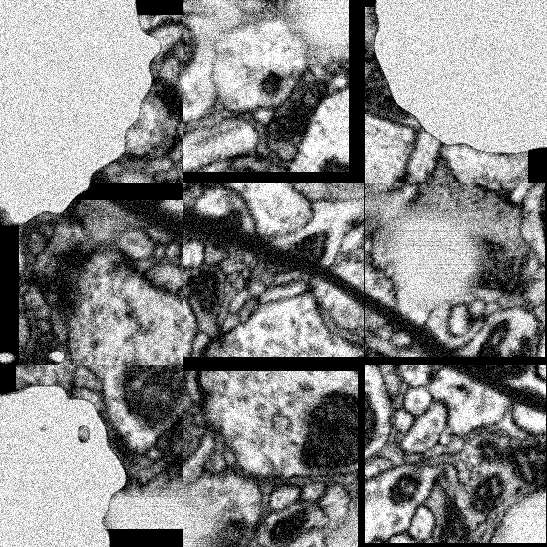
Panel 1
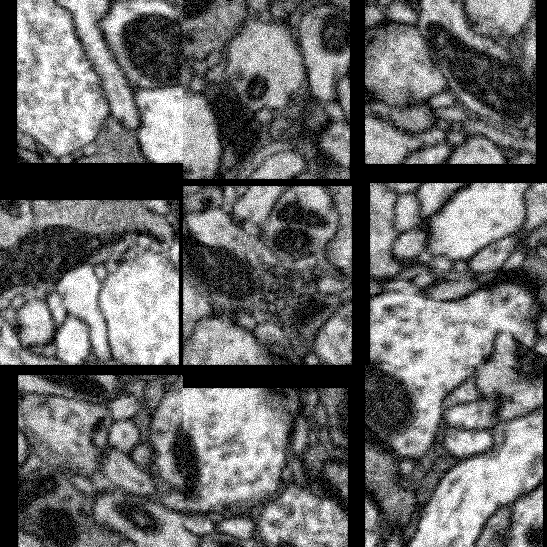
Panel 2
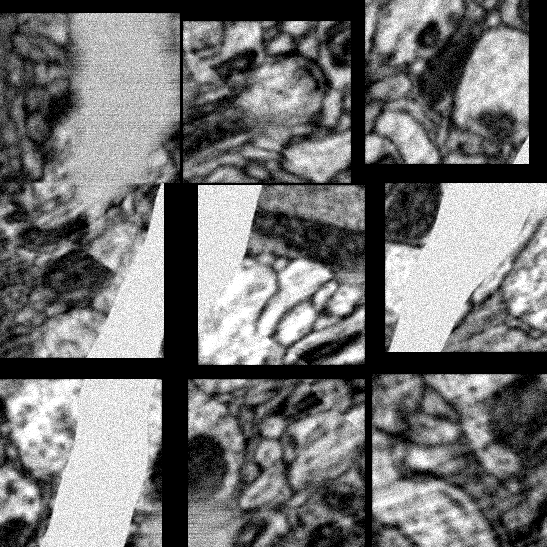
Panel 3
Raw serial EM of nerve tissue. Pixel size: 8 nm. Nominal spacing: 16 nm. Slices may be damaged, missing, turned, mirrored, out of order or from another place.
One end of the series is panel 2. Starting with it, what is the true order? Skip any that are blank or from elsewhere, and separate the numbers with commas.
2, 3, 1

